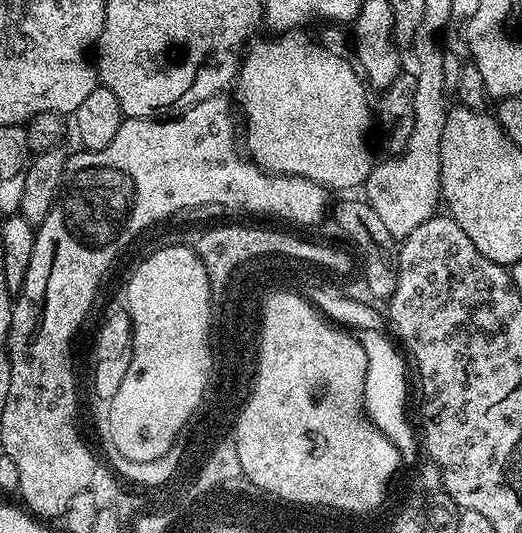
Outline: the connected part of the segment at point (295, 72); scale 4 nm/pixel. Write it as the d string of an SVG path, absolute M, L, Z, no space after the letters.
M292 29L289 32L268 36L266 40L255 41L243 55L234 89L236 88L236 98L238 100L236 104L239 113L241 110L244 116L244 124L242 120L242 142L243 145L244 142L246 144L244 150L253 163L256 163L270 174L306 177L307 180L316 181L330 190L333 190L332 188L350 190L354 187L357 189L363 185L374 167L374 159L372 160L372 150L370 148L370 132L372 128L374 130L374 110L371 102L370 104L368 102L367 87L365 81L354 73L353 67L348 62L343 61L336 54L330 53L320 41L313 39L313 37L312 41L306 33L307 31L303 29Z

